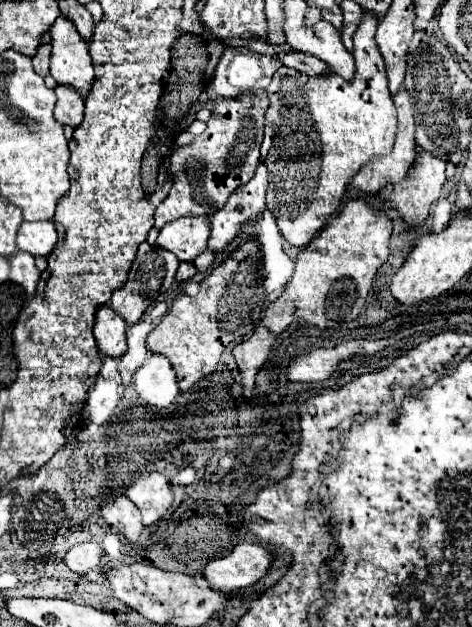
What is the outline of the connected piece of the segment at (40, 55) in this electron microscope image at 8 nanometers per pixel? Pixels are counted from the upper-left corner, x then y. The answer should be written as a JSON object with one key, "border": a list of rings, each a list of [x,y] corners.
{"border":[[[43,44],[41,50],[37,52],[37,58],[33,58],[33,68],[37,74],[41,76],[49,74],[49,58],[51,58],[51,46]]]}

